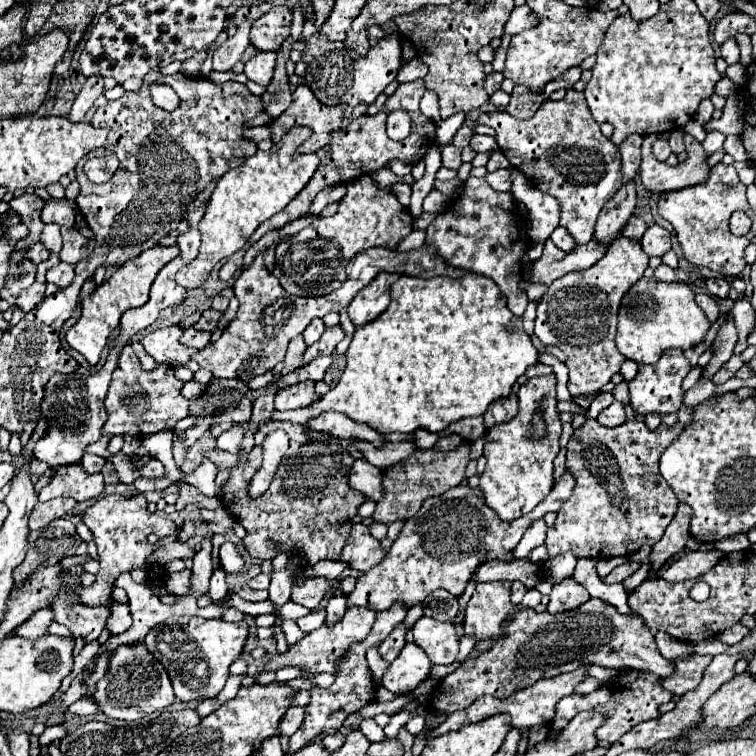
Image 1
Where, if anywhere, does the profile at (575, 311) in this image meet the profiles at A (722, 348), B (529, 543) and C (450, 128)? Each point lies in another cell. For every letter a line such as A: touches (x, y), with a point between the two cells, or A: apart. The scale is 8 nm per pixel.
A: apart
B: apart
C: apart

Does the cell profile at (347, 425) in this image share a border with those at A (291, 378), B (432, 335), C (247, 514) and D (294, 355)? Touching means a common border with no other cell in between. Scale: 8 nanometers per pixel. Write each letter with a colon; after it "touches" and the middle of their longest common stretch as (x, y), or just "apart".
A: apart
B: touches (347, 417)
C: touches (321, 431)
D: apart

